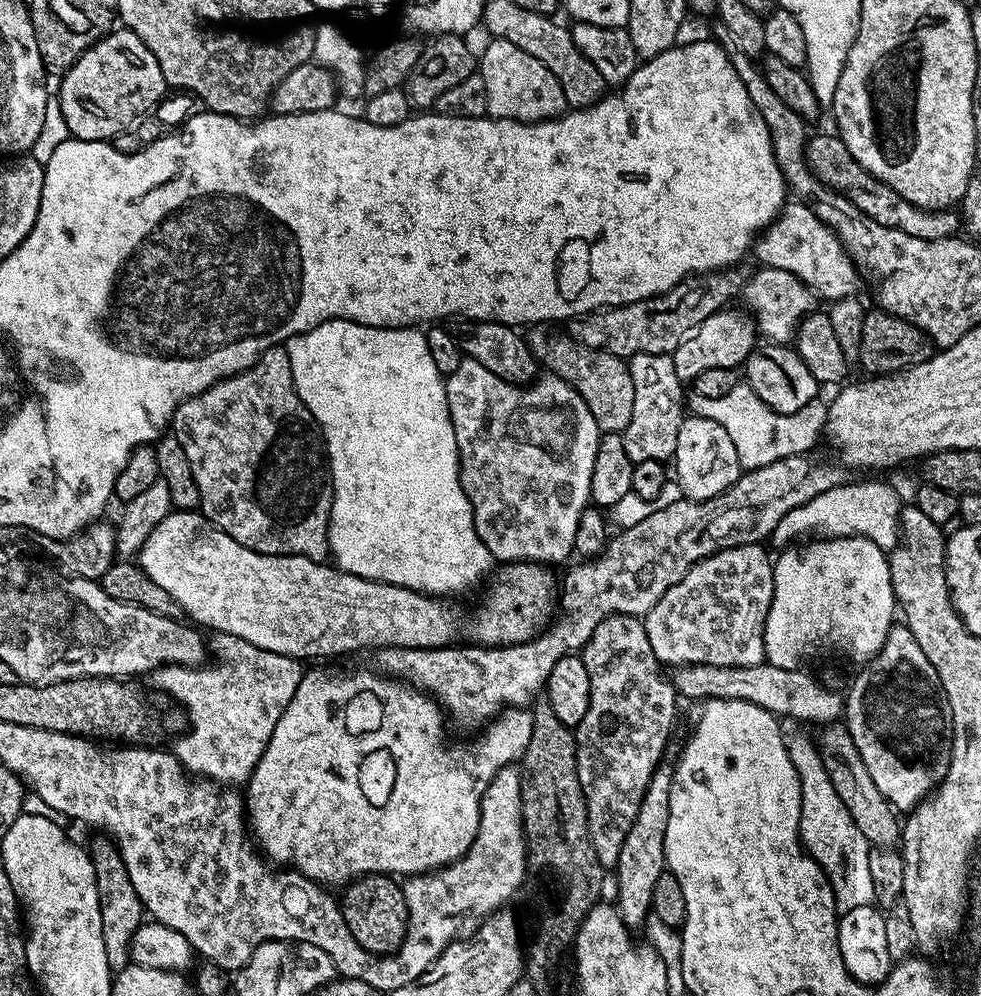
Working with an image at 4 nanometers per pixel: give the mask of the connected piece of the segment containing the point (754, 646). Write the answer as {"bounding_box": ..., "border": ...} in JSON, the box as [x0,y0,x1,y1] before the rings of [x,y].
{"bounding_box":[639,543,774,664],"border":[[[754,543],[719,544],[717,548],[708,548],[689,562],[686,570],[662,590],[649,608],[639,613],[642,634],[646,634],[653,657],[680,657],[718,664],[750,663],[759,657],[760,627],[774,586],[773,557],[767,556],[760,547]]]}

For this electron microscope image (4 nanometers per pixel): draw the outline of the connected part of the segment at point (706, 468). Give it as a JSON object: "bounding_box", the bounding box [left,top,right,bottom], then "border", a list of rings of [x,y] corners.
{"bounding_box":[674,410,742,496],"border":[[[688,410],[678,422],[674,465],[684,496],[710,496],[731,488],[742,474],[742,461],[730,438],[730,430],[717,416],[703,410]]]}

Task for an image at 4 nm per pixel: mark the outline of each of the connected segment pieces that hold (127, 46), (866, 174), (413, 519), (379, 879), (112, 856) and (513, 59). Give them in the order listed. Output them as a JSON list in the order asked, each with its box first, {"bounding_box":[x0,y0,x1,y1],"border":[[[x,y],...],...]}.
[{"bounding_box":[58,30,166,141],"border":[[[113,30],[94,46],[90,46],[76,59],[74,66],[63,73],[58,90],[62,116],[66,120],[71,135],[78,140],[111,141],[113,136],[124,132],[137,123],[145,114],[152,111],[166,95],[164,75],[158,66],[158,58],[138,38],[138,34],[127,30]]]},{"bounding_box":[804,135,962,234],"border":[[[813,135],[808,142],[808,148],[804,152],[804,157],[808,159],[808,165],[813,174],[815,174],[822,183],[830,186],[842,198],[850,198],[866,218],[874,218],[874,222],[882,222],[882,226],[894,226],[894,230],[906,230],[907,232],[921,232],[923,234],[956,234],[961,231],[962,220],[955,211],[945,210],[943,212],[927,212],[924,208],[914,206],[898,194],[886,182],[874,178],[870,170],[866,170],[846,150],[844,143],[840,141],[839,135],[816,136]]]},{"bounding_box":[286,320,490,596],"border":[[[331,320],[292,337],[287,341],[286,347],[290,354],[290,370],[294,374],[294,386],[298,390],[298,398],[306,402],[310,414],[318,422],[320,433],[324,435],[328,449],[328,466],[332,470],[332,513],[328,523],[328,547],[335,567],[341,568],[343,572],[358,574],[362,578],[423,592],[425,596],[437,596],[442,592],[440,584],[448,584],[456,579],[459,581],[483,569],[490,559],[490,553],[480,541],[471,511],[464,501],[464,495],[460,493],[456,477],[454,430],[450,430],[450,414],[446,410],[444,397],[444,376],[430,354],[427,335],[416,326],[371,328],[351,320]]]},{"bounding_box":[342,876,408,954],"border":[[[361,876],[347,885],[342,900],[344,921],[354,938],[368,952],[391,954],[400,947],[408,930],[408,907],[404,889],[391,876]]]},{"bounding_box":[90,834,146,973],"border":[[[96,834],[90,847],[92,865],[96,875],[96,885],[100,895],[100,909],[102,910],[102,942],[106,946],[108,967],[113,973],[119,973],[128,967],[132,955],[132,939],[140,929],[146,913],[144,905],[140,903],[138,894],[130,882],[130,874],[126,874],[126,866],[120,857],[120,850],[115,840],[104,834]]]},{"bounding_box":[478,39,569,124],"border":[[[493,39],[492,45],[478,60],[478,74],[486,82],[488,116],[498,120],[517,120],[523,124],[536,124],[540,120],[554,120],[564,115],[569,107],[558,78],[538,62],[530,58],[526,50],[514,46],[514,42]]]}]

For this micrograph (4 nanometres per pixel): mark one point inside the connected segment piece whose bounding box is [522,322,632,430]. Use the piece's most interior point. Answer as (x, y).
(599, 378)

